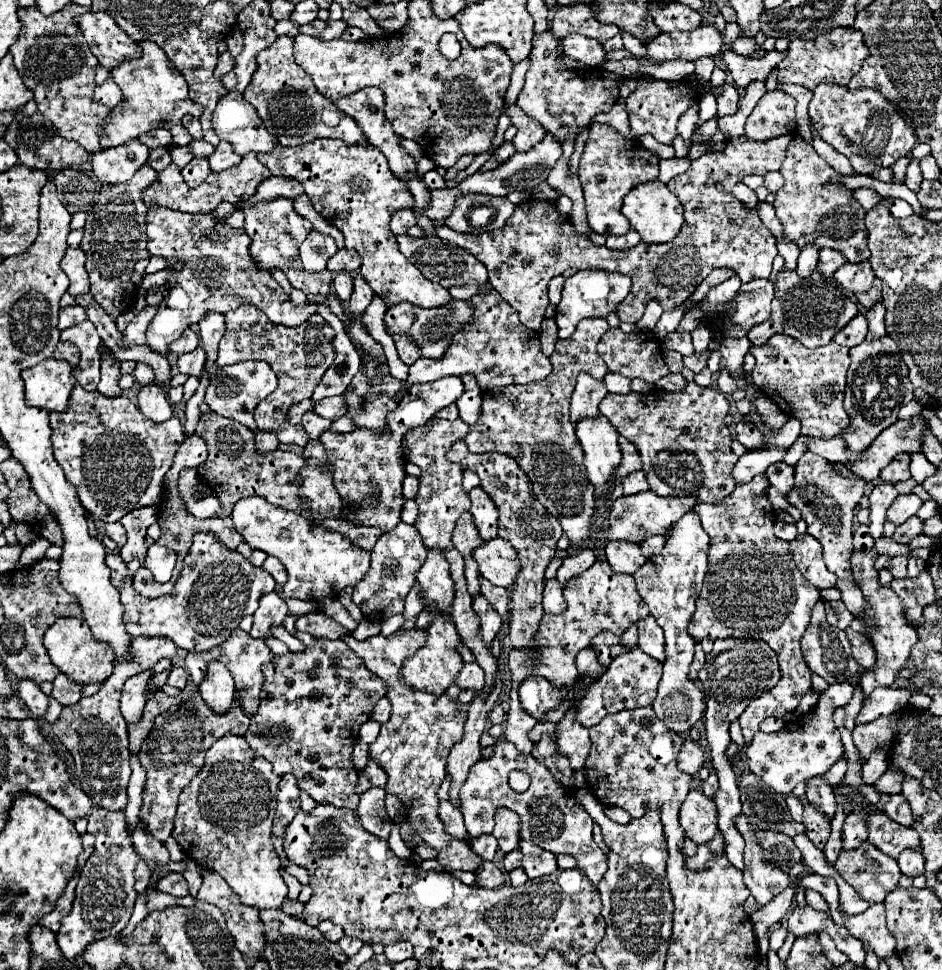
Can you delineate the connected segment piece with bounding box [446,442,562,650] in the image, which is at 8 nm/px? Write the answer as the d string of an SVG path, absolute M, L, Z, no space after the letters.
M458 442L452 444L446 458L454 464L460 464L462 470L476 472L480 478L480 486L498 508L498 536L508 540L516 548L522 562L520 576L516 578L516 586L512 588L510 596L510 646L518 650L538 650L532 648L532 642L536 638L540 618L544 616L544 610L540 608L544 572L550 560L556 556L556 542L562 536L562 530L556 526L556 522L548 520L548 510L532 494L532 482L528 474L516 464L514 458L498 452L472 454L466 448L460 448Z

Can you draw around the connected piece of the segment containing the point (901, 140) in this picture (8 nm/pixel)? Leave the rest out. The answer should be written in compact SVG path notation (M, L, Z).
M820 84L810 100L810 120L816 134L842 152L858 174L872 174L878 168L892 166L916 144L912 128L900 118L896 108L884 100L884 96L868 88L848 92L844 86Z

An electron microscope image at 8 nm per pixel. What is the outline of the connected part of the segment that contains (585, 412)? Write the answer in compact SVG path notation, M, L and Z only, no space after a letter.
M580 374L576 390L572 394L572 404L570 404L572 424L576 424L578 420L582 420L586 416L600 416L598 406L606 394L608 394L608 390L604 388L602 380L594 380L588 374Z

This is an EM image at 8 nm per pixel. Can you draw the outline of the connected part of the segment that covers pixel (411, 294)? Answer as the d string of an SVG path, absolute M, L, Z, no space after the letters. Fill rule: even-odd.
M316 138L294 148L276 146L270 154L258 156L258 160L266 164L274 176L290 176L304 184L314 210L344 234L346 248L352 248L362 256L360 276L386 306L406 300L414 306L436 308L452 300L446 288L424 278L420 270L398 250L396 236L390 232L388 222L392 212L412 208L414 198L390 172L388 160L382 152L378 152L378 148L370 144L350 146L342 140Z

